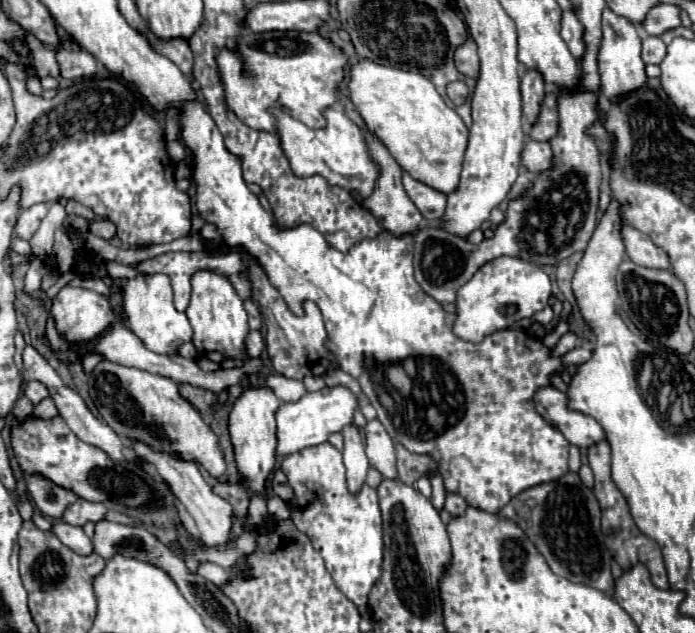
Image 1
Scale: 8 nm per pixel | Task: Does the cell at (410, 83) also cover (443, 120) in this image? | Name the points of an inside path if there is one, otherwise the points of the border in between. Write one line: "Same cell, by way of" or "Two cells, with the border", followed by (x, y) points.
Same cell, by way of (419, 88), (434, 113)

